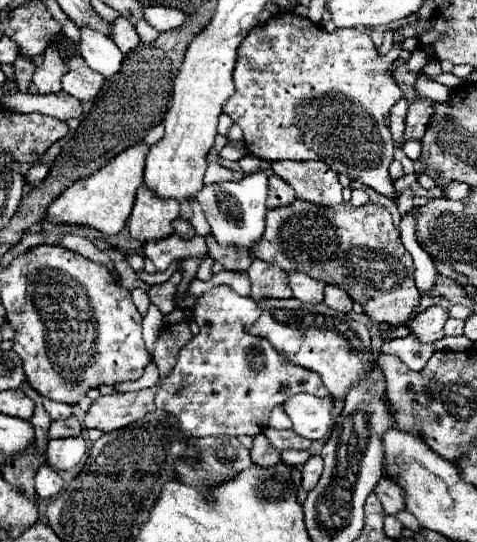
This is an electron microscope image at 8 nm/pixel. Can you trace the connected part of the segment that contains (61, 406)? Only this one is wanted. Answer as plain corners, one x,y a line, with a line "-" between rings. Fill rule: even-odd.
43,399
45,411
51,415
51,419
69,419
73,415
73,407
65,403
55,403
51,399

